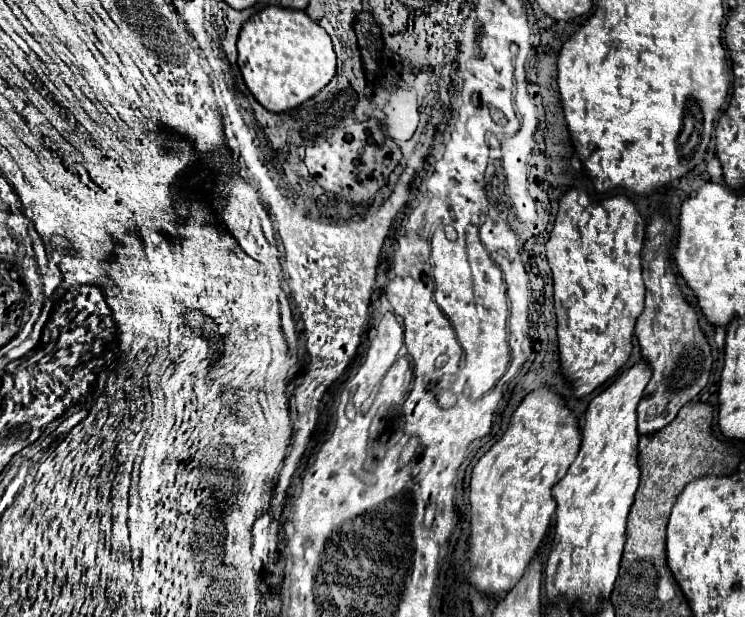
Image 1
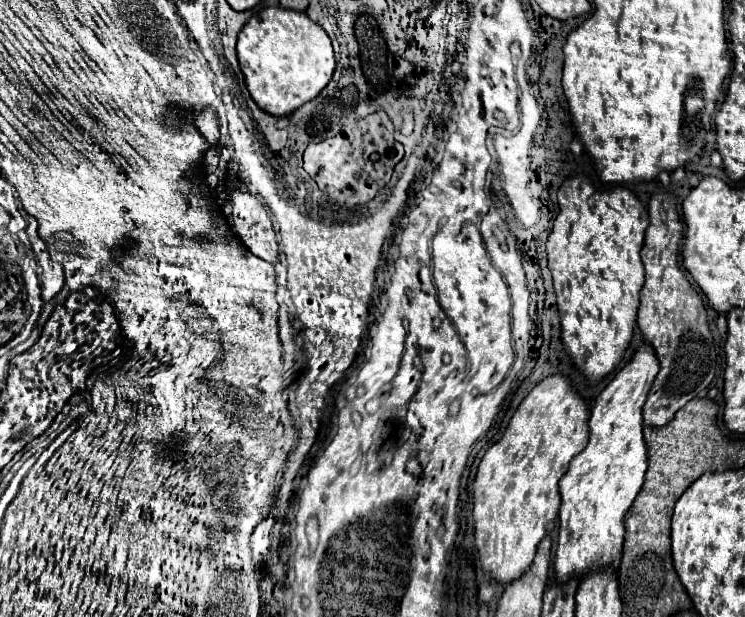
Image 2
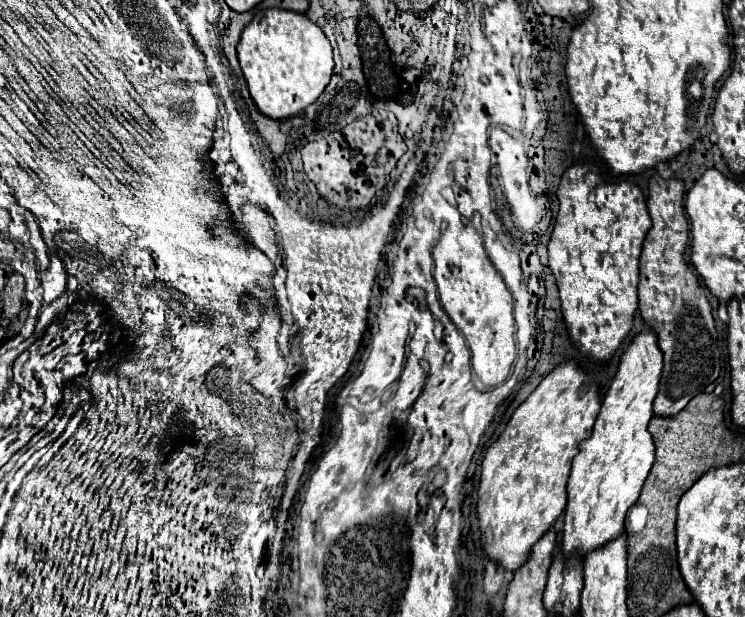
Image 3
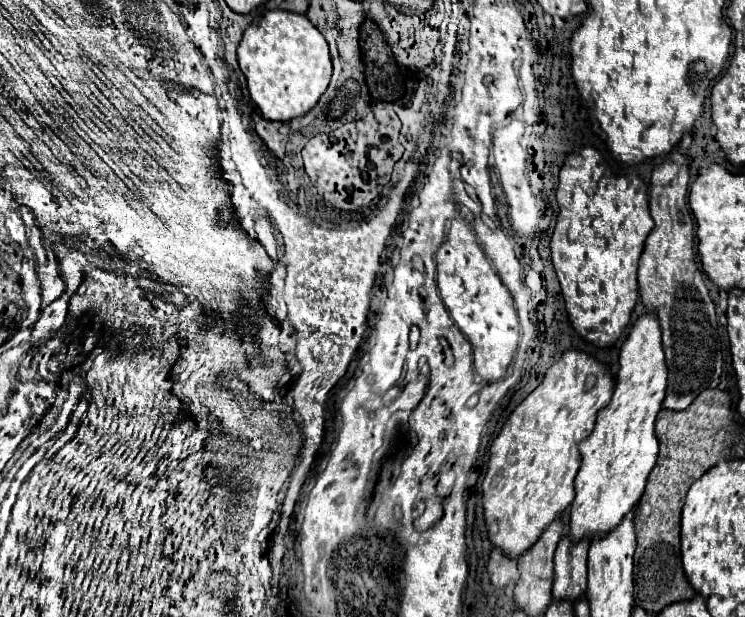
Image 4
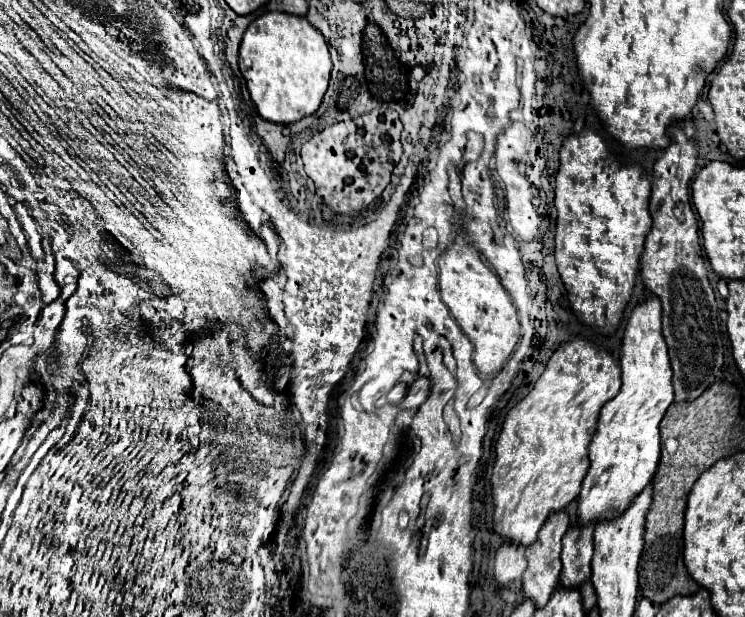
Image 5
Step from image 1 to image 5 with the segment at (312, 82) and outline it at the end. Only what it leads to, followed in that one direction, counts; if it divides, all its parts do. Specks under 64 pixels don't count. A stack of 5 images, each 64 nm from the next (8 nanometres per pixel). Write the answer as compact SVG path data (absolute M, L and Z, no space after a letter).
M264 12L244 32L240 44L240 72L246 78L252 102L256 104L260 116L268 122L292 124L296 120L302 120L304 116L314 114L328 88L330 70L332 70L332 62L330 62L328 44L324 36L304 16L292 16L286 12Z

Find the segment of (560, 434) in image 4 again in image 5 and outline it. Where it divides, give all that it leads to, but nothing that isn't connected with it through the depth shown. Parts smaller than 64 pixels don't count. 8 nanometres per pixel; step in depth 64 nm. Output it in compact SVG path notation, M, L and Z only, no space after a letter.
M574 338L572 344L562 344L550 358L546 370L534 384L532 392L514 406L502 426L502 432L496 440L496 462L490 474L492 486L492 530L500 538L508 540L510 544L530 546L536 542L540 528L548 520L552 512L562 510L580 494L582 478L588 472L590 460L588 456L588 442L590 442L590 428L598 422L600 408L612 400L620 392L620 364L606 352L600 350L594 342L586 338Z

